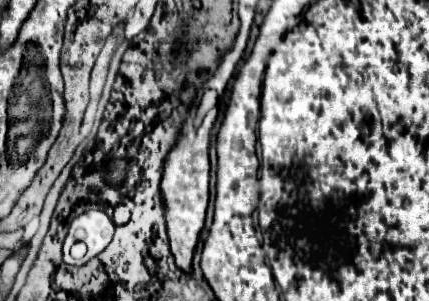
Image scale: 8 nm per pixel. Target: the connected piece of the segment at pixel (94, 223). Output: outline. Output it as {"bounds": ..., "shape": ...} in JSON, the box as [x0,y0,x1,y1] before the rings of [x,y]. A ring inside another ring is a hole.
{"bounds":[63,210,115,266],"shape":[[[89,210],[89,212],[83,212],[81,216],[77,216],[71,222],[65,244],[63,244],[65,264],[83,266],[85,262],[89,262],[93,256],[97,256],[99,252],[103,252],[107,248],[107,244],[113,238],[113,230],[115,230],[115,224],[103,210]],[[75,242],[83,242],[87,246],[87,254],[79,260],[71,256],[71,248]]]}

